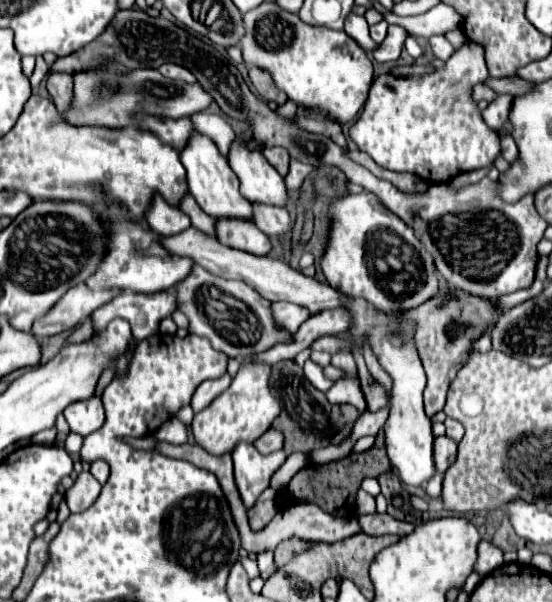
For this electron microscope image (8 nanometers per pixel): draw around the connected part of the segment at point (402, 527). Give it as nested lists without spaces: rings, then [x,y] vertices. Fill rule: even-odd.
[[[362,514],[356,516],[360,522],[360,528],[364,534],[370,536],[384,536],[384,534],[396,534],[396,536],[406,536],[414,532],[414,526],[408,522],[400,522],[392,518],[390,514]]]

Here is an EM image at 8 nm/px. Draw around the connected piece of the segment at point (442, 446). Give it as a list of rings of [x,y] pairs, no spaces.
[[[444,435],[443,438],[434,440],[434,458],[436,458],[436,470],[444,474],[454,462],[458,454],[458,444]]]

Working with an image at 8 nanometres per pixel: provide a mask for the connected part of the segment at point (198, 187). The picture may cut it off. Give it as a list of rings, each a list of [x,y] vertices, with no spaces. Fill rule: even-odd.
[[[196,134],[196,138],[192,138],[192,146],[188,146],[188,150],[180,152],[180,160],[188,174],[188,190],[208,216],[212,216],[214,220],[222,220],[222,218],[248,220],[248,222],[254,220],[252,204],[244,196],[240,196],[240,190],[238,190],[240,182],[238,182],[236,174],[228,166],[226,158],[220,156],[216,144],[208,136]]]

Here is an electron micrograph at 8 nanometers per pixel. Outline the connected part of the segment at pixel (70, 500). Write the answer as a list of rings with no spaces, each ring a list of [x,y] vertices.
[[[82,472],[78,476],[78,480],[74,482],[74,486],[66,492],[66,504],[68,504],[70,512],[80,514],[80,512],[88,510],[100,496],[100,490],[102,490],[102,486],[98,484],[98,480],[90,472]]]

